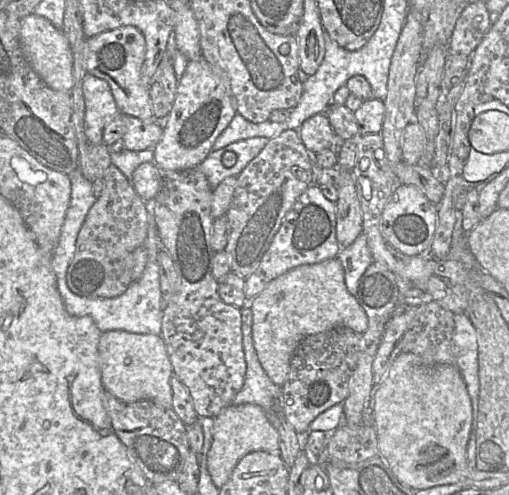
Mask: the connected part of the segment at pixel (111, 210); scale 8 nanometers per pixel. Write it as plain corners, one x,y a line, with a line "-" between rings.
115,165
104,175
103,193
96,200
78,234
74,258
67,270
67,283
72,292
87,298
113,298
124,294
133,283
133,252
142,246
148,235
147,202
142,199
132,182

